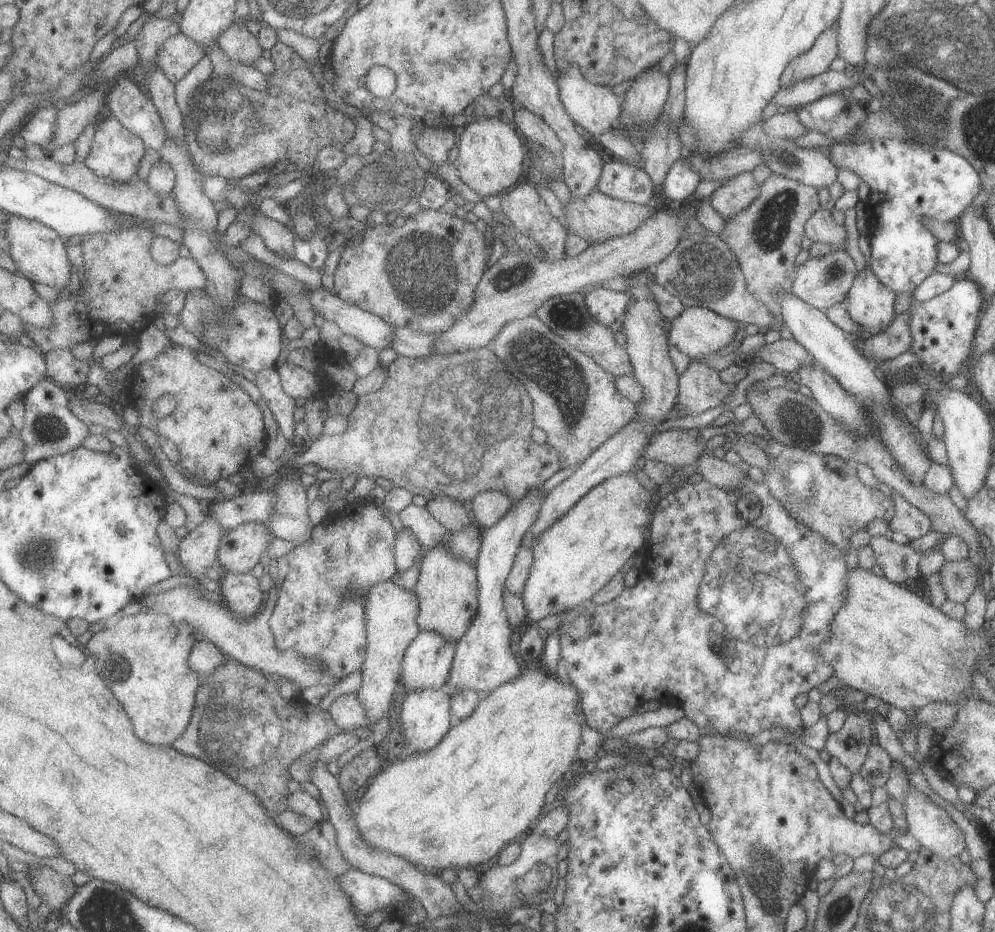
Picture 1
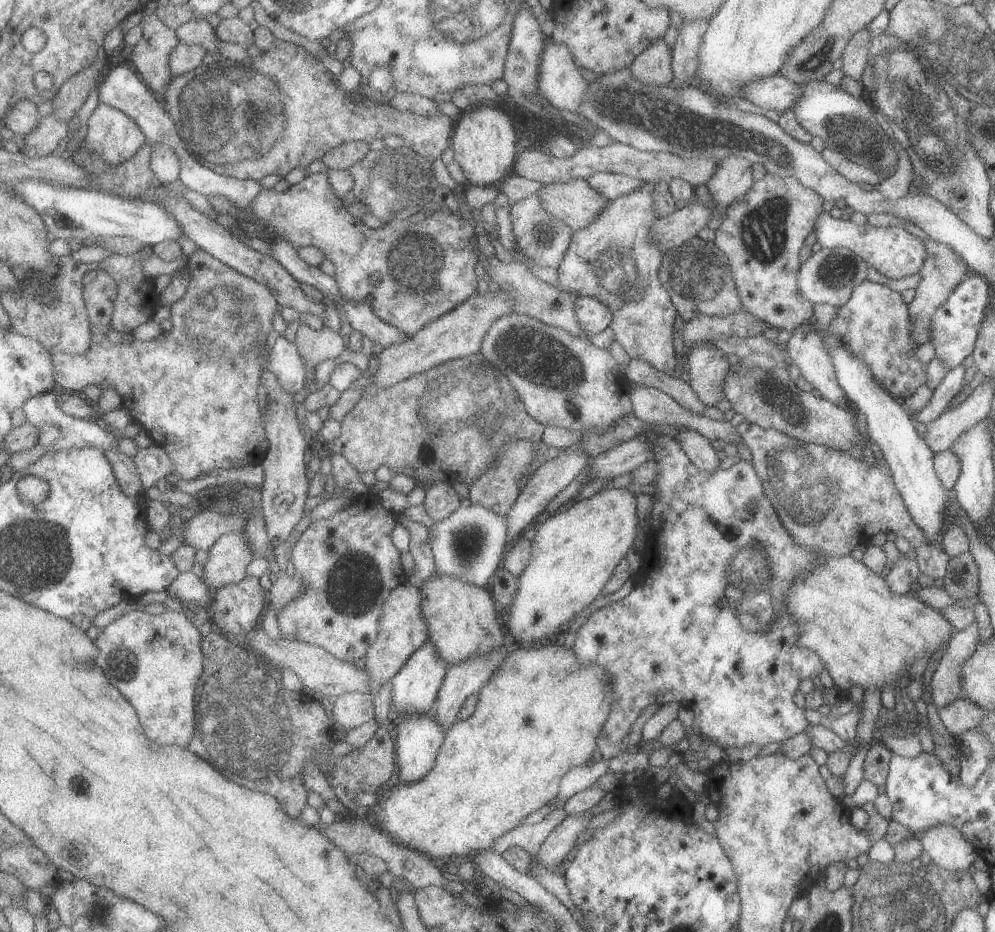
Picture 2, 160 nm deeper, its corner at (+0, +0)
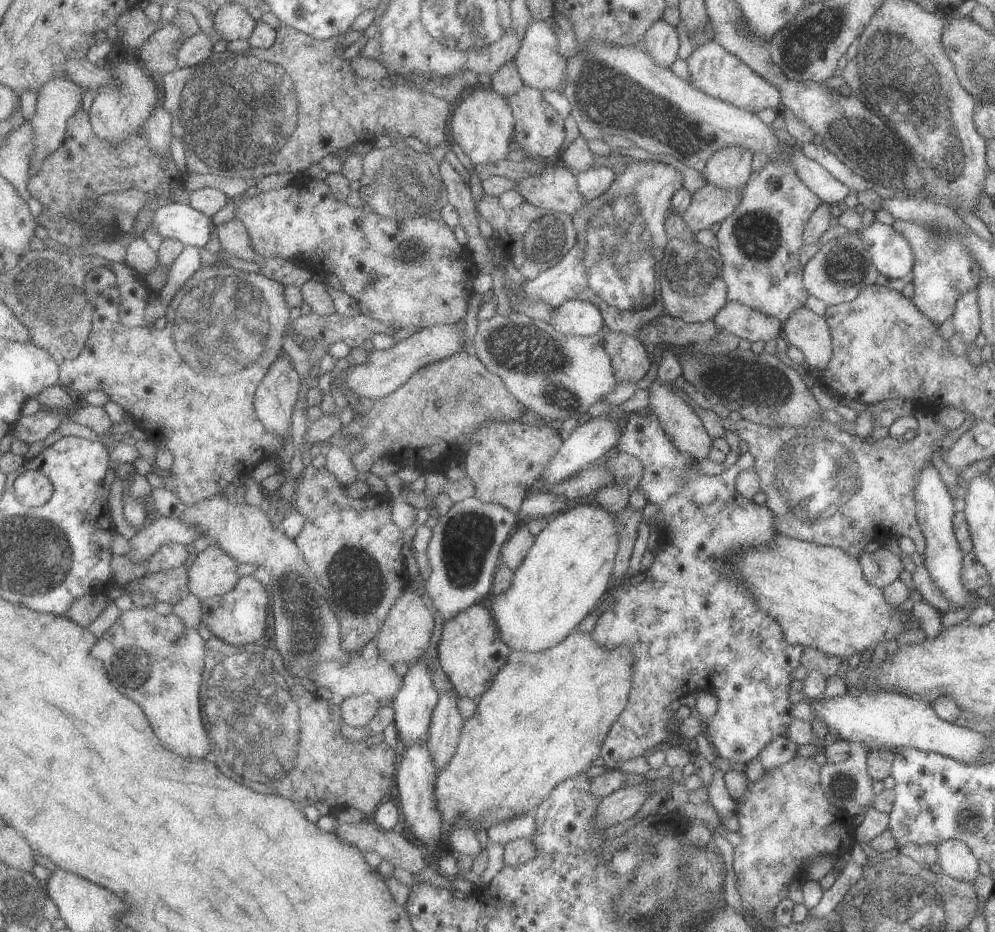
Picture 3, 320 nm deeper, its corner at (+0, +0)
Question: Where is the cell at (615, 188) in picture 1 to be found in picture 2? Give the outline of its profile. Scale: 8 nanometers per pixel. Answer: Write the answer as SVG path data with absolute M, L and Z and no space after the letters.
M603 172L595 173L593 176L586 179L586 182L601 196L609 201L625 196L629 192L635 192L637 188L643 186L643 181L634 180L626 175Z

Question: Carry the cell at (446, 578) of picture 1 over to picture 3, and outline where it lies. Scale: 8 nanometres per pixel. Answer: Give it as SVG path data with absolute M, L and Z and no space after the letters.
M487 599L467 606L449 620L443 620L437 644L438 662L459 697L479 698L491 686L496 672L505 664L509 653L509 648L499 638L499 630L491 616Z

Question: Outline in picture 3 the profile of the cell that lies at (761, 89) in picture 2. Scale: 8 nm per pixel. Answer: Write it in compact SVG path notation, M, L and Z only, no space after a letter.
M709 41L707 44L695 47L684 64L689 73L687 82L707 96L723 100L727 104L733 104L733 106L751 113L759 112L764 108L779 111L782 107L778 90L772 84L753 72L737 56L727 52L715 41Z

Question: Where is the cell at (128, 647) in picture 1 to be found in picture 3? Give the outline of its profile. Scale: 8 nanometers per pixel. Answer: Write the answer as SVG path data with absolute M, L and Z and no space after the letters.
M133 606L122 611L92 652L99 660L111 664L107 664L107 672L111 672L111 680L115 680L119 692L143 706L157 736L171 752L187 758L205 758L211 754L201 700L207 647L197 628L185 626L174 612L163 615L153 608Z

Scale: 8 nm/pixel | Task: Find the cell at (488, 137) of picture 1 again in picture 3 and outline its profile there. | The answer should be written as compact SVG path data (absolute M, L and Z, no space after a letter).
M478 86L463 94L452 106L449 133L473 165L484 165L503 160L509 153L509 141L514 131L514 120L505 102L492 88Z

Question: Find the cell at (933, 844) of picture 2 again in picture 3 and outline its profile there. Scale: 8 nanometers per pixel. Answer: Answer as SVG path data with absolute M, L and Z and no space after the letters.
M949 839L940 842L935 848L938 854L937 863L942 868L941 872L947 876L967 883L979 876L978 860L964 842Z

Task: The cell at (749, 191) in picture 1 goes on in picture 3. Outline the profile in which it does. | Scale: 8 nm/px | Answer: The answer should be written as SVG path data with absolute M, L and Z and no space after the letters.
M727 146L712 152L700 171L719 190L742 190L753 172L752 154L739 146Z

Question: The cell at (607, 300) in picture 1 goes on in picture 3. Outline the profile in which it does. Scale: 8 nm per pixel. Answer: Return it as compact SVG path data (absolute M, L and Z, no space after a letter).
M565 301L553 309L551 324L563 336L593 336L601 327L603 320L599 310L586 301Z

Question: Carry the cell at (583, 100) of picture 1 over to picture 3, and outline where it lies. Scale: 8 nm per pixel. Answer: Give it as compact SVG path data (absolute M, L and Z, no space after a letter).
M531 21L525 29L519 48L513 57L513 64L525 87L542 92L546 89L561 93L565 84L566 59L557 52L557 39L550 21Z

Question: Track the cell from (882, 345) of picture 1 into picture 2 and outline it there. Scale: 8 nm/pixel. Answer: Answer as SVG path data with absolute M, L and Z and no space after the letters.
M929 238L923 240L923 244L927 250L927 258L925 258L923 266L918 272L921 280L915 288L915 297L907 305L909 324L911 324L911 340L917 346L929 341L931 316L933 316L935 308L943 304L943 300L955 292L957 284L966 279L968 274L964 261L951 248Z

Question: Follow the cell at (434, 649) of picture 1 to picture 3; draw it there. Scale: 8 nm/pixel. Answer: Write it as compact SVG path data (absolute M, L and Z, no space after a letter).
M423 656L410 663L403 678L405 682L403 682L399 694L391 702L396 714L395 727L397 736L405 745L405 748L413 743L425 742L429 734L431 715L438 704L438 694L431 682L432 669L429 667L430 662L429 658L425 659L425 656Z

